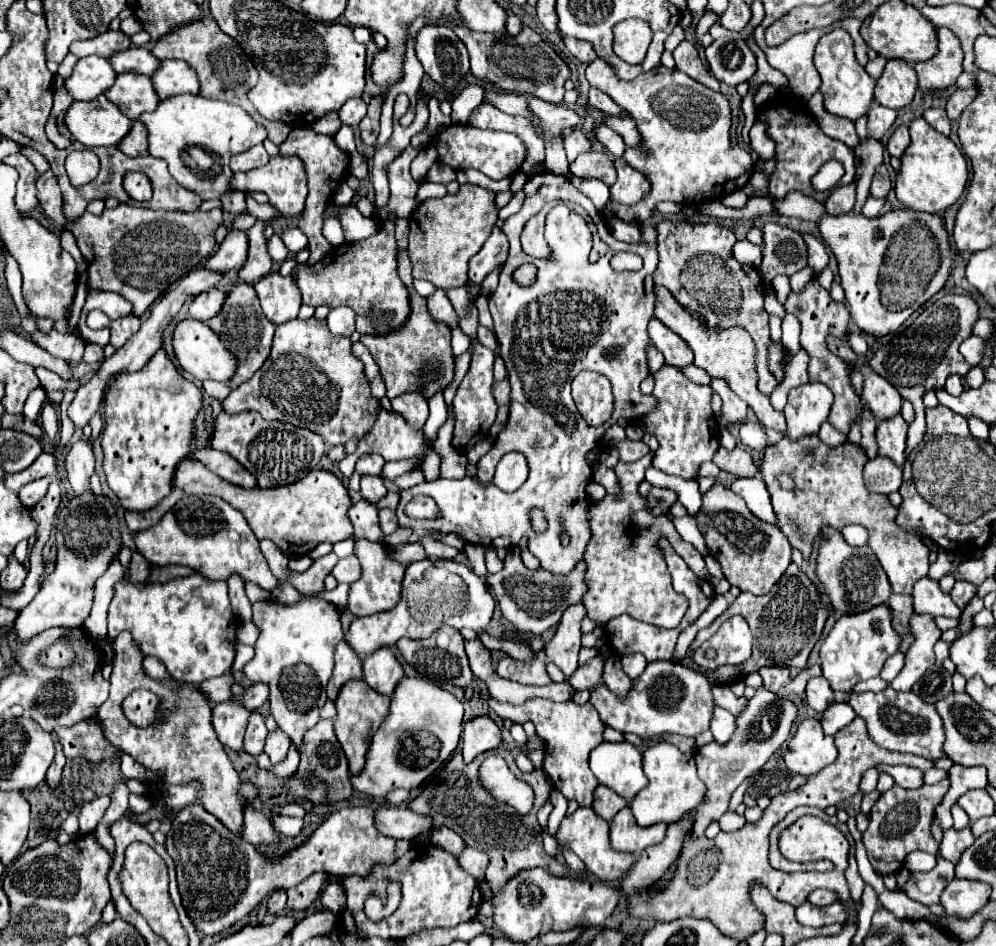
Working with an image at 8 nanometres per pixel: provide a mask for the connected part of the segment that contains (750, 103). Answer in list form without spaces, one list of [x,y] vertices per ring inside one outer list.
[[[748,91],[747,95],[742,99],[741,108],[745,115],[745,125],[742,129],[742,136],[744,142],[750,145],[749,131],[755,121],[757,107],[754,104],[753,96],[751,91]]]

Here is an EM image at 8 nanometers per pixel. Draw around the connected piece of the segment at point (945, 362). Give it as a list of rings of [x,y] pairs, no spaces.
[[[938,294],[924,304],[922,314],[910,326],[906,326],[900,334],[892,336],[888,344],[884,344],[880,350],[874,352],[870,360],[872,370],[878,372],[882,378],[886,378],[890,384],[894,384],[900,396],[910,400],[916,410],[916,420],[908,428],[906,454],[910,454],[922,442],[926,430],[924,404],[922,404],[924,392],[944,386],[950,374],[964,376],[970,370],[958,348],[966,338],[972,336],[972,328],[978,318],[980,308],[974,302],[974,298],[962,294]]]

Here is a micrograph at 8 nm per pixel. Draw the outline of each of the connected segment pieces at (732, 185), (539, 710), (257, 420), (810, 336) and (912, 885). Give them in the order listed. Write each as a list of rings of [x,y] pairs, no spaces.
[[[600,58],[588,64],[586,78],[590,86],[608,94],[622,110],[632,114],[642,134],[644,148],[650,150],[650,156],[642,156],[638,150],[624,152],[624,160],[648,176],[652,190],[648,198],[636,206],[608,202],[606,208],[616,208],[616,218],[640,226],[662,200],[692,206],[712,196],[722,198],[736,192],[750,180],[752,158],[744,148],[730,148],[730,106],[720,92],[702,86],[680,70],[650,70],[624,82],[618,80]]]
[[[490,698],[488,704],[500,718],[510,718],[516,722],[534,722],[538,736],[546,742],[544,772],[552,778],[554,786],[568,800],[576,800],[580,806],[592,806],[592,794],[598,786],[598,780],[588,768],[588,754],[602,742],[604,732],[604,724],[592,704],[578,706],[572,700],[556,704],[544,698],[534,698],[524,706],[500,706],[500,702],[496,702],[494,698]]]
[[[224,410],[212,422],[212,434],[208,438],[210,448],[228,452],[234,456],[250,474],[256,476],[258,488],[272,488],[280,484],[292,484],[300,476],[308,476],[318,468],[320,458],[326,452],[322,436],[308,428],[298,428],[286,422],[266,422],[258,412],[226,414]]]
[[[812,278],[812,282],[808,282],[804,286],[802,292],[790,292],[788,298],[786,298],[786,304],[784,308],[794,314],[798,318],[798,322],[802,324],[802,334],[800,334],[800,346],[808,352],[810,356],[810,364],[808,364],[808,376],[810,376],[810,382],[822,382],[826,384],[832,394],[834,394],[834,404],[830,408],[830,414],[828,414],[828,422],[832,422],[832,426],[842,432],[842,434],[848,434],[850,432],[850,426],[854,422],[860,422],[860,416],[862,416],[862,410],[864,410],[864,404],[862,404],[862,398],[860,394],[856,394],[850,378],[852,378],[852,364],[844,362],[844,358],[840,358],[838,354],[834,354],[830,348],[828,348],[828,338],[838,338],[842,342],[848,342],[848,334],[850,334],[850,328],[848,328],[848,322],[850,322],[850,312],[846,308],[844,302],[836,302],[832,300],[832,296],[828,294],[828,290],[824,290],[816,278]]]
[[[938,858],[938,864],[932,868],[932,872],[926,872],[926,874],[912,872],[904,892],[912,900],[922,902],[924,906],[940,904],[940,894],[944,892],[944,888],[952,878],[954,878],[954,864],[952,862],[948,864],[942,858]]]

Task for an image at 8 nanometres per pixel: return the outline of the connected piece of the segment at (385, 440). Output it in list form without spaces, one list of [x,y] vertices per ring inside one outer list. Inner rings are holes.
[[[380,406],[372,430],[360,440],[358,450],[356,450],[354,454],[348,454],[348,456],[344,458],[344,462],[340,464],[340,470],[342,470],[342,474],[348,478],[348,476],[354,472],[356,460],[358,460],[362,454],[372,454],[372,452],[380,454],[386,462],[390,462],[390,460],[412,460],[412,458],[414,458],[414,460],[416,460],[416,466],[414,466],[414,468],[418,470],[430,450],[432,450],[432,448],[430,448],[430,442],[428,442],[424,430],[414,430],[414,428],[406,422],[406,418],[404,418],[402,414],[398,414],[398,412],[394,412],[394,410],[388,412],[384,406]]]

